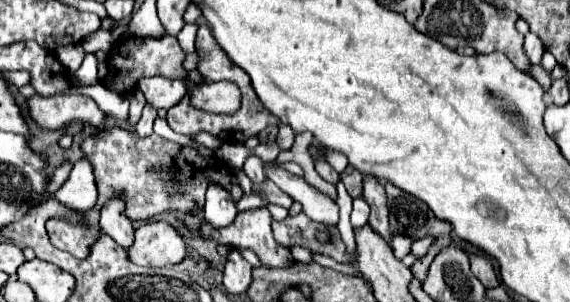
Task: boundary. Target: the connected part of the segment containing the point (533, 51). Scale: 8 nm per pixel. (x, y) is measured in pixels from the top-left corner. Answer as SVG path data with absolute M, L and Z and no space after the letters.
M530 31L526 33L523 49L532 64L541 65L541 57L545 51L545 47L537 35Z

